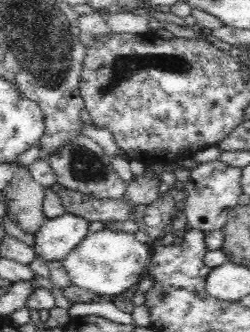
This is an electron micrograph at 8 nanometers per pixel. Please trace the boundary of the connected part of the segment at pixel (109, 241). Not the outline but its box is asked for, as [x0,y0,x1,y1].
[62,228,151,298]

